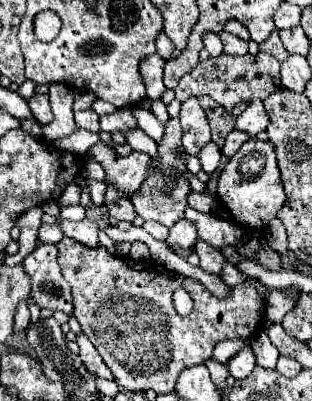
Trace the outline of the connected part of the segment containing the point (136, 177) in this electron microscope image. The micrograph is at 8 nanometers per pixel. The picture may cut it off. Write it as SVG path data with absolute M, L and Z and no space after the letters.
M104 142L92 146L90 156L106 170L106 184L112 184L126 194L132 194L142 186L152 166L152 158L148 154L132 152L130 156L120 158Z

